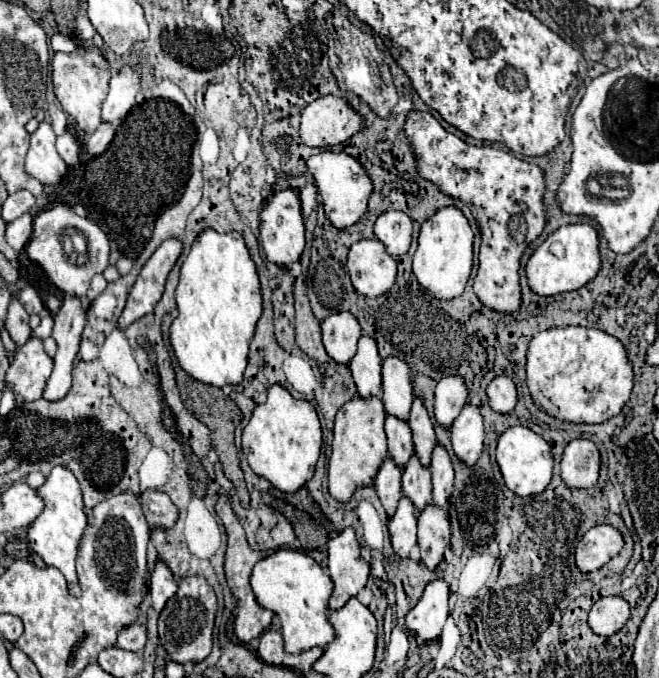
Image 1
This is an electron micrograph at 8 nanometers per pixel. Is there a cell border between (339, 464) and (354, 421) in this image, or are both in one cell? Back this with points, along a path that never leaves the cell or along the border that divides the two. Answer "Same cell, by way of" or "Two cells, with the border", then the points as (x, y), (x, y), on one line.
Same cell, by way of (358, 455)

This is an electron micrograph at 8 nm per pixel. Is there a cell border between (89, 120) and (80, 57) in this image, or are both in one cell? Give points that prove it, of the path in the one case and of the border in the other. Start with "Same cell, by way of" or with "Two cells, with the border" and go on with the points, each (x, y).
Same cell, by way of (81, 89)

